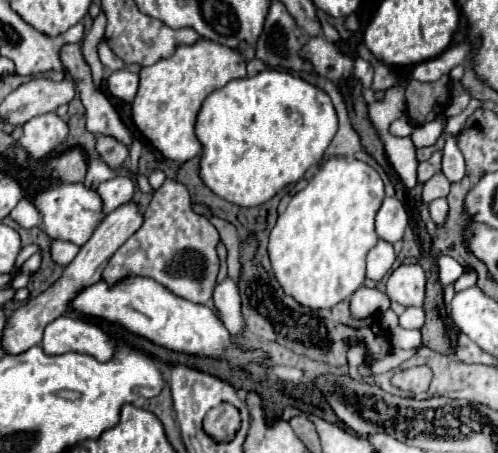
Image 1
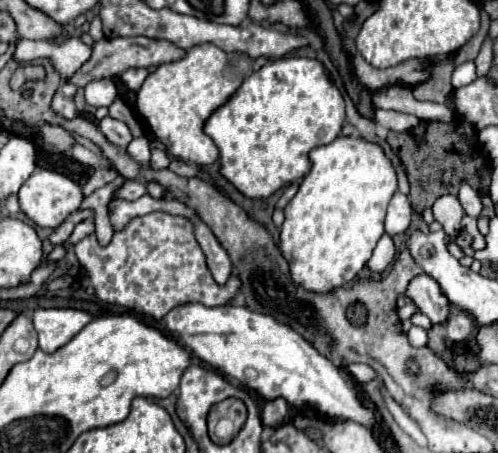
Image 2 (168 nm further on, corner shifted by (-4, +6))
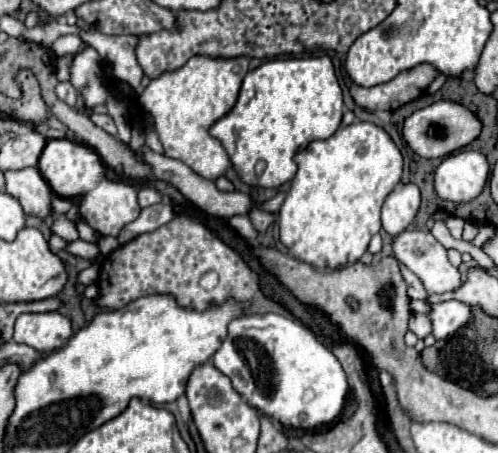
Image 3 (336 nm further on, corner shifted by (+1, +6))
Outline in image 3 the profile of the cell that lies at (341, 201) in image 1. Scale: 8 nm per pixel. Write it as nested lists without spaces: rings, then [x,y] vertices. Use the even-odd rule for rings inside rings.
[[[354,122],[354,124],[346,126],[346,128],[340,128],[336,134],[332,134],[332,136],[326,138],[326,140],[314,140],[314,142],[308,144],[304,150],[300,150],[294,160],[296,160],[296,164],[298,164],[298,172],[296,172],[296,176],[294,176],[294,180],[292,180],[292,186],[290,186],[290,190],[288,190],[288,196],[286,196],[286,200],[284,200],[284,204],[282,204],[280,212],[278,212],[280,242],[288,248],[288,254],[290,254],[292,258],[296,258],[296,260],[300,260],[300,262],[306,262],[306,264],[310,264],[310,266],[316,266],[316,268],[328,268],[328,266],[330,266],[328,260],[344,260],[344,266],[358,262],[360,256],[368,250],[370,238],[372,238],[374,234],[378,234],[380,228],[382,228],[382,224],[380,224],[380,210],[382,210],[382,204],[384,204],[386,196],[388,196],[388,194],[394,190],[394,186],[400,182],[400,176],[402,176],[402,154],[400,154],[400,150],[394,146],[394,142],[390,140],[390,136],[388,136],[382,128],[378,128],[376,124],[372,124],[372,122]]]

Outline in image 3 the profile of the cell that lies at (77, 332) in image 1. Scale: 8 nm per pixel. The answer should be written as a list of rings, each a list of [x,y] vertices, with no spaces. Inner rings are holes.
[[[60,312],[22,314],[16,320],[14,342],[28,344],[38,352],[62,348],[72,336],[72,320]]]

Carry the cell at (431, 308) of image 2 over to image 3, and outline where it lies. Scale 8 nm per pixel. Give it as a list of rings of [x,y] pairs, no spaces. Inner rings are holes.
[[[426,298],[426,304],[430,306],[430,322],[432,322],[432,334],[436,338],[446,338],[454,334],[460,326],[466,326],[472,322],[472,308],[458,302],[458,300],[446,300],[446,302],[430,302]]]

